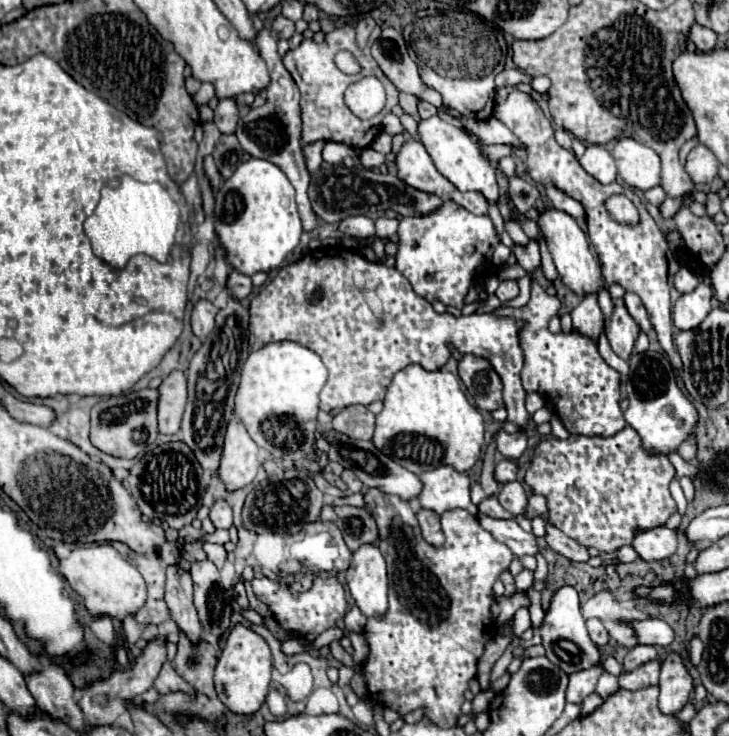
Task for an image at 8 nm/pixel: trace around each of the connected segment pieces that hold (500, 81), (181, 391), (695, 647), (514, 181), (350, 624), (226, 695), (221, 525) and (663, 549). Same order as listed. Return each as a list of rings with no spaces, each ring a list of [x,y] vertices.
[[[504,69],[500,75],[496,75],[496,87],[514,87],[518,83],[530,83],[532,77],[522,73],[520,69]]]
[[[172,371],[158,387],[158,431],[174,435],[180,431],[180,419],[186,405],[186,375]]]
[[[694,637],[689,644],[690,661],[693,665],[697,666],[702,660],[704,652],[704,644],[698,637]]]
[[[520,175],[508,177],[508,189],[510,189],[510,197],[512,197],[516,209],[522,211],[522,213],[528,211],[528,209],[532,209],[534,201],[540,197],[538,189],[532,183],[524,181]]]
[[[352,607],[352,609],[346,613],[344,623],[346,623],[346,631],[348,631],[348,633],[362,633],[362,631],[364,631],[364,625],[366,625],[366,617],[360,613],[358,607]]]
[[[236,625],[222,649],[222,657],[216,665],[216,693],[218,699],[238,715],[254,715],[270,689],[270,671],[272,671],[272,655],[266,641],[250,631],[244,625]]]
[[[216,501],[210,509],[210,519],[216,529],[230,529],[232,527],[232,509],[226,501]]]
[[[656,527],[652,531],[644,531],[636,535],[632,547],[644,561],[660,561],[668,559],[676,551],[676,531],[668,527]]]

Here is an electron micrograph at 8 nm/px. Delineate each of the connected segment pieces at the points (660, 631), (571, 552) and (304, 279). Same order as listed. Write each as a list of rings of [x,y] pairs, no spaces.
[[[648,617],[642,621],[630,621],[628,625],[634,629],[634,633],[638,637],[638,645],[668,647],[674,639],[674,631],[670,629],[670,625],[660,619],[654,619],[654,617]]]
[[[546,523],[544,539],[546,539],[548,547],[552,547],[556,553],[560,553],[560,555],[564,555],[564,557],[568,557],[572,561],[588,561],[590,559],[588,551],[580,543],[576,543],[570,537],[566,537],[560,529],[552,527],[550,523]]]
[[[322,247],[306,253],[298,263],[284,265],[278,271],[278,275],[268,285],[264,285],[258,295],[252,297],[248,347],[250,351],[256,351],[268,343],[294,341],[320,355],[322,363],[328,369],[328,381],[320,393],[320,409],[332,411],[356,403],[370,405],[372,401],[382,401],[388,383],[392,381],[392,375],[410,363],[418,363],[428,371],[442,369],[450,359],[448,345],[454,345],[462,355],[470,353],[490,361],[490,365],[500,375],[504,385],[502,399],[508,411],[506,421],[516,423],[524,431],[530,421],[530,413],[524,407],[526,391],[520,383],[520,369],[524,365],[524,355],[520,351],[520,341],[518,341],[520,327],[522,327],[520,321],[508,317],[496,317],[492,313],[484,313],[484,315],[472,313],[460,317],[454,317],[450,313],[436,313],[432,303],[416,295],[408,279],[402,273],[398,273],[394,267],[386,267],[384,263],[372,263],[362,255],[344,247],[342,247],[342,255],[330,247]]]

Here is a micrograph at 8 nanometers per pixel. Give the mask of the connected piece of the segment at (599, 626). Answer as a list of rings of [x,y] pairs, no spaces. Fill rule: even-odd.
[[[588,619],[588,621],[586,621],[586,629],[588,629],[588,633],[590,633],[590,639],[592,639],[598,647],[602,647],[602,645],[608,643],[608,631],[606,631],[606,627],[604,627],[604,623],[602,623],[600,619]]]

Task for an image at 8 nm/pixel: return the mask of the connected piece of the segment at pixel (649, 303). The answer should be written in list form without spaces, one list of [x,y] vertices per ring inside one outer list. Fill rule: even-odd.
[[[514,89],[508,95],[508,99],[494,109],[494,117],[500,119],[526,145],[528,175],[534,183],[554,185],[560,191],[564,191],[566,195],[570,195],[572,199],[582,203],[582,207],[586,209],[586,219],[588,219],[588,237],[594,243],[594,249],[598,253],[606,287],[610,287],[612,283],[618,283],[626,291],[632,291],[642,299],[642,303],[652,319],[652,325],[658,333],[660,345],[664,347],[670,363],[678,371],[682,371],[682,361],[680,361],[680,355],[678,355],[678,351],[674,347],[674,339],[672,339],[672,305],[670,305],[670,281],[668,281],[668,257],[666,257],[668,245],[666,245],[662,231],[658,229],[658,225],[654,223],[654,219],[642,205],[642,201],[638,199],[638,195],[632,193],[632,189],[628,189],[616,181],[610,185],[596,183],[596,179],[592,179],[580,167],[574,153],[568,149],[562,149],[554,141],[554,129],[552,129],[548,117],[542,113],[540,105],[528,93]],[[612,193],[622,193],[622,195],[630,197],[632,203],[636,203],[636,209],[640,211],[640,223],[636,227],[628,227],[628,225],[608,219],[608,213],[604,211],[604,199]]]

